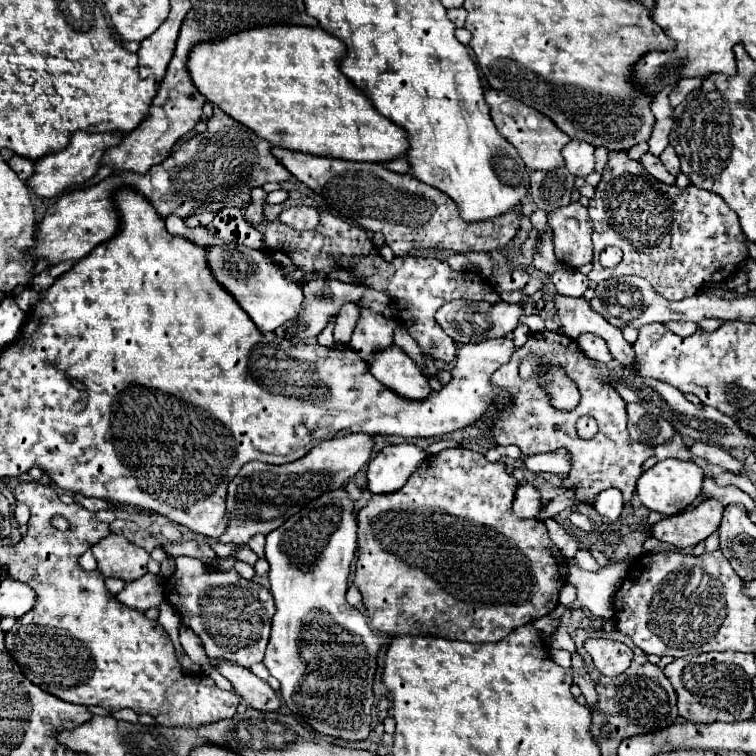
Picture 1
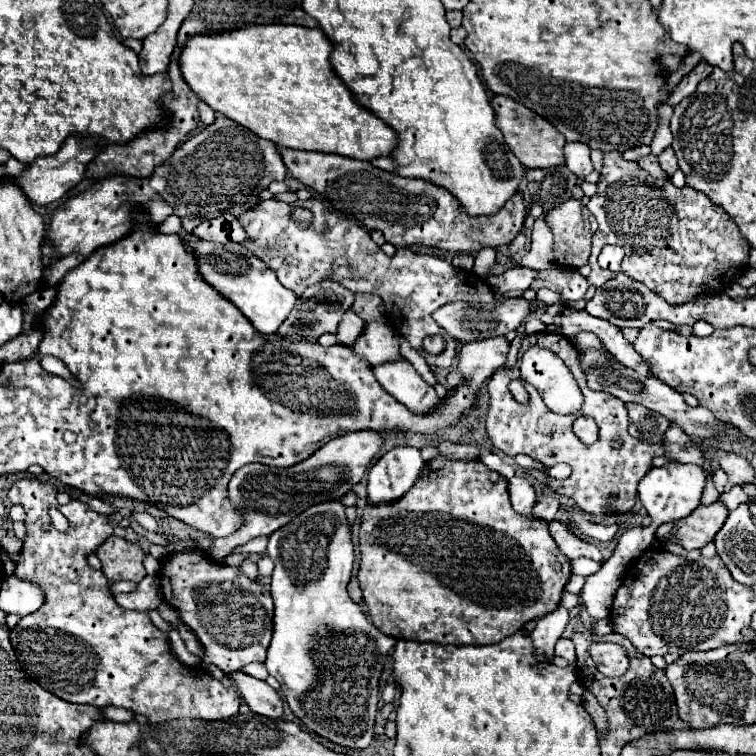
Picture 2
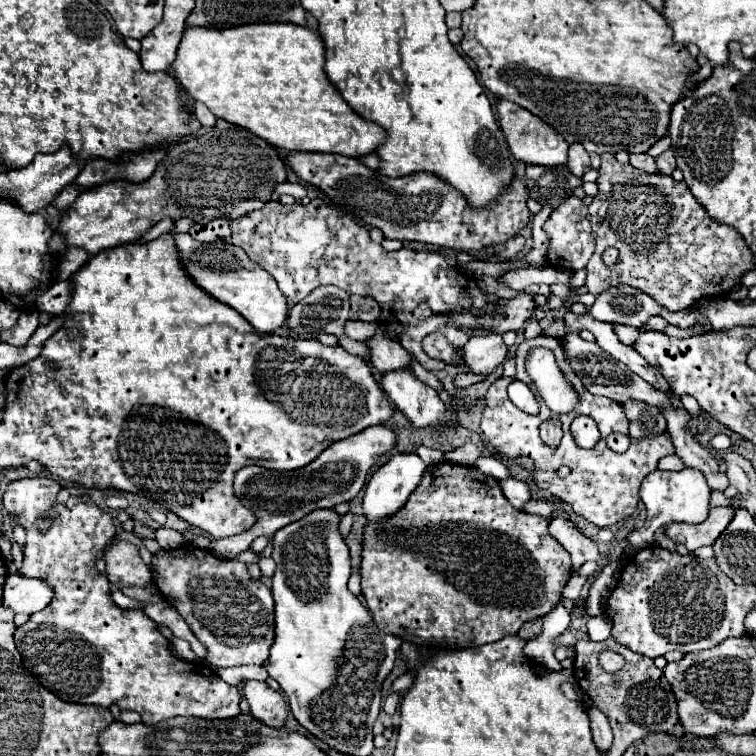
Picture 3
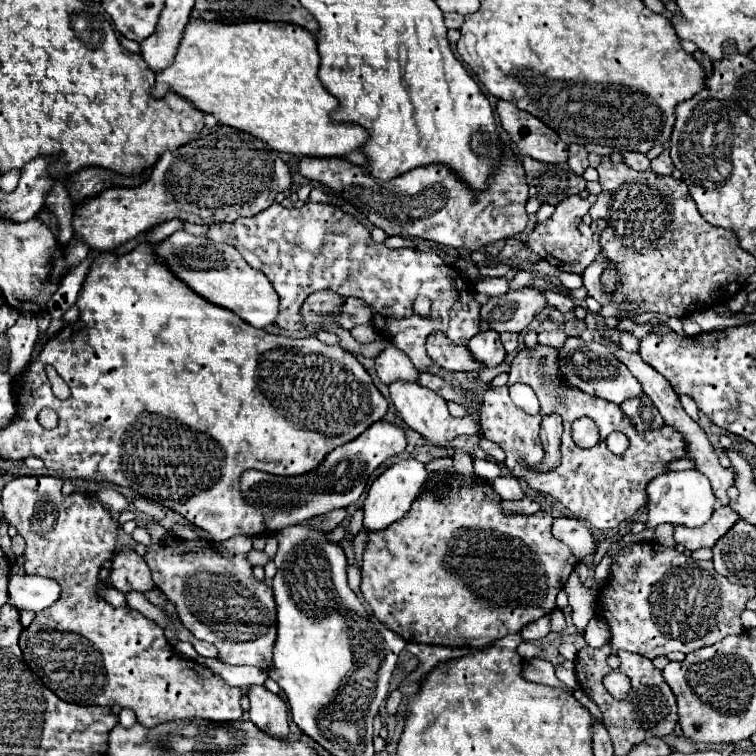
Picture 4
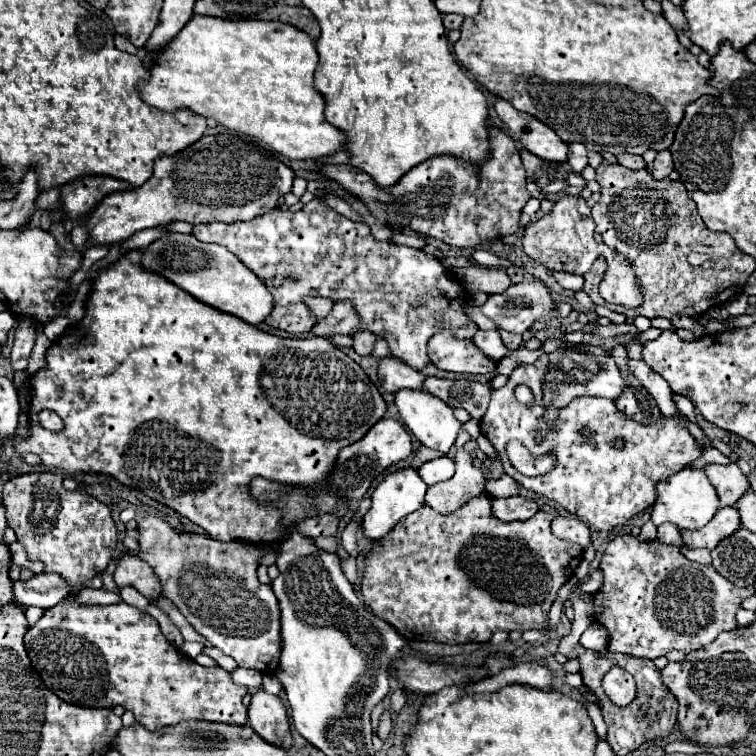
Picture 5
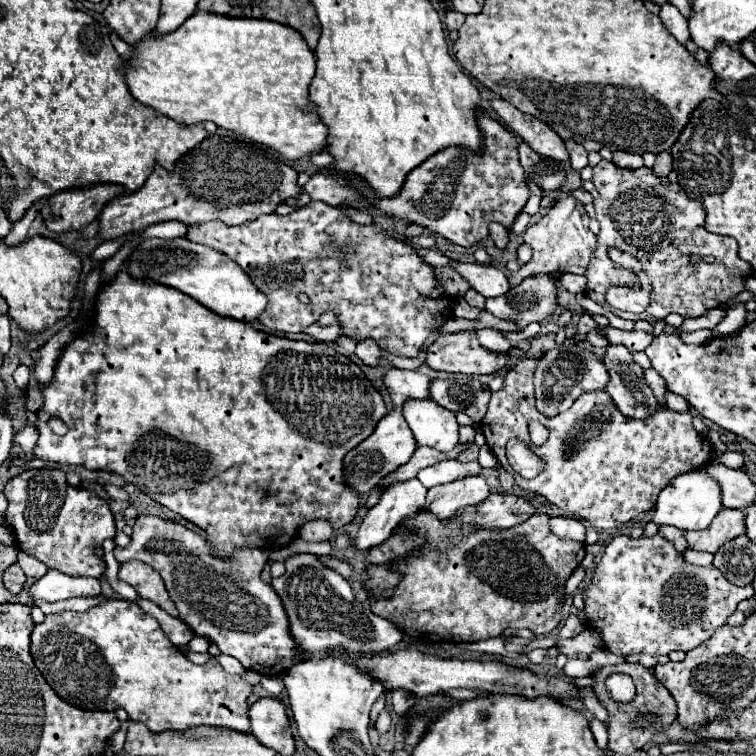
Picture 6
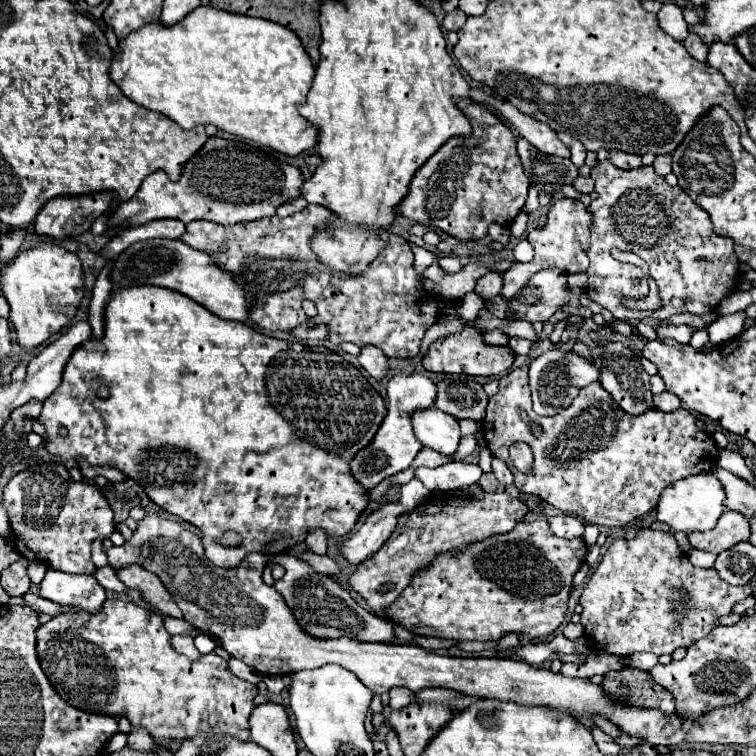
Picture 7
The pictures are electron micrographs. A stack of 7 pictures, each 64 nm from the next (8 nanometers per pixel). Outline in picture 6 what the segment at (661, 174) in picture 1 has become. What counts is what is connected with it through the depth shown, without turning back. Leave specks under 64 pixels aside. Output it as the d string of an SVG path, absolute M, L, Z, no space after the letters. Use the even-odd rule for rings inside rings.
M614 152L614 158L612 158L614 164L618 164L620 168L642 168L642 156L634 156L634 154L628 154L628 152Z

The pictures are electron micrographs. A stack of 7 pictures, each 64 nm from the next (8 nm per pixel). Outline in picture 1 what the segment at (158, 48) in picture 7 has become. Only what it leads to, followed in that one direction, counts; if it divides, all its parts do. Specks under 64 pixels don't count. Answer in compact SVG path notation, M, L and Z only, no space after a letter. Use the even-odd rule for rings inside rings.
M270 26L270 28L254 28L254 30L246 30L234 36L228 36L226 40L220 42L210 42L210 44L198 44L198 48L194 48L194 52L190 54L188 60L188 68L192 74L192 82L194 86L198 86L200 94L206 96L208 102L220 106L224 112L228 112L228 116L232 116L234 120L242 122L244 126L248 126L250 130L254 130L254 134L262 140L268 140L272 146L280 146L286 150L294 150L294 152L306 152L312 156L330 156L330 158L340 158L340 160L350 160L350 162L390 162L396 158L404 158L410 144L408 144L408 134L404 132L404 128L400 128L398 124L394 124L392 120L388 120L386 116L382 116L374 104L370 102L370 98L358 88L354 86L346 76L342 76L340 70L340 62L346 56L346 46L326 34L322 28L308 28L308 26Z

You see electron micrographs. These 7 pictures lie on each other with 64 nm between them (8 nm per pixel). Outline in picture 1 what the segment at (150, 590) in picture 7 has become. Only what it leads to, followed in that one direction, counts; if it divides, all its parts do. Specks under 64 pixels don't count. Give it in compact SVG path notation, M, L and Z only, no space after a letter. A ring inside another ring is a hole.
M108 534L90 550L98 562L98 570L106 578L112 576L122 578L124 582L132 582L148 572L146 564L150 560L150 554L144 548L132 544L122 534Z

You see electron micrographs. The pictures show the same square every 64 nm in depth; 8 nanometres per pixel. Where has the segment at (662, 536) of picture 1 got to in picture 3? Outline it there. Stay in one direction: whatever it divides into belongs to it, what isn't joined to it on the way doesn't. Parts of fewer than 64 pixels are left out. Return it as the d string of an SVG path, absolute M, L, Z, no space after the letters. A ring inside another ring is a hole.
M728 506L710 508L708 518L702 524L676 522L670 526L664 526L664 534L670 536L676 544L682 544L690 552L694 552L702 546L714 544L714 540L724 532L726 524L730 522L730 516L734 516L734 510Z

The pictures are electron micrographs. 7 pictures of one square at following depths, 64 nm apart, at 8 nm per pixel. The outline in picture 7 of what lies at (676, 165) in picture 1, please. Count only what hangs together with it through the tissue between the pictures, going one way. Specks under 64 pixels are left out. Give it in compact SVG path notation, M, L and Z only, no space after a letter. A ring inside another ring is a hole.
M662 154L662 156L656 156L654 164L652 164L658 172L658 176L666 176L670 170L672 170L672 156L670 154Z

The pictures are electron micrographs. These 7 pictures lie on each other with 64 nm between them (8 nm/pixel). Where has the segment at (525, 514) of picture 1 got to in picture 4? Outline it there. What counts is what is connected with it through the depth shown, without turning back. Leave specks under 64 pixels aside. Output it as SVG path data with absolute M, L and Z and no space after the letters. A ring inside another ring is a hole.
M500 476L492 480L492 484L494 484L494 490L502 496L502 500L522 500L526 496L518 478L514 476Z

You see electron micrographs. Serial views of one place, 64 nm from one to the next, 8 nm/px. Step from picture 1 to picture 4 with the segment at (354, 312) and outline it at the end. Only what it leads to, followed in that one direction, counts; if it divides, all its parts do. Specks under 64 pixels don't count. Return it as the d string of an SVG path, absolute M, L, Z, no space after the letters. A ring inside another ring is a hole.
M372 324L354 326L354 328L350 330L350 334L352 334L352 336L354 336L354 340L356 340L356 342L360 342L360 344L368 344L368 342L374 342L374 340L376 340L376 336L378 336Z

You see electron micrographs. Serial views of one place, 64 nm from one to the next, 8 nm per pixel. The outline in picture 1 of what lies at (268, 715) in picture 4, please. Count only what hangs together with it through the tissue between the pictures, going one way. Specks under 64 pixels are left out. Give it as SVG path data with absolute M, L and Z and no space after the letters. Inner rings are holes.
M218 660L218 662L212 662L218 672L230 680L234 692L252 708L256 710L278 710L280 708L280 700L276 696L276 692L264 682L260 680L258 676L254 676L248 668L244 666L238 666L234 662L228 664L228 660Z

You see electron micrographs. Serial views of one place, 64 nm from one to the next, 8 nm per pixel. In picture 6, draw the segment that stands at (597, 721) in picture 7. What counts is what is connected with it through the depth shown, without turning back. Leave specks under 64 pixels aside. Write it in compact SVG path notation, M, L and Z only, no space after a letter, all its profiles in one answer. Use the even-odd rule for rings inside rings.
M590 687L580 689L580 696L585 707L592 713L595 718L598 718L606 727L608 727L608 713L603 705L599 702L594 690Z

